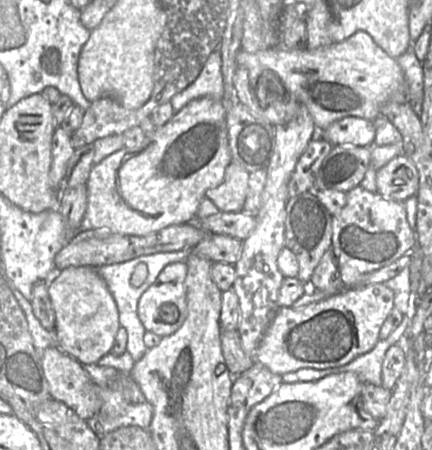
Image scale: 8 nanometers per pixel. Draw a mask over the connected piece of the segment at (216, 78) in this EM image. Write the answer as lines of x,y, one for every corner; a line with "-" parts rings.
220,49
208,56
199,76
192,84
171,98
170,103
174,114
192,100
203,97
211,97
215,100
225,99

